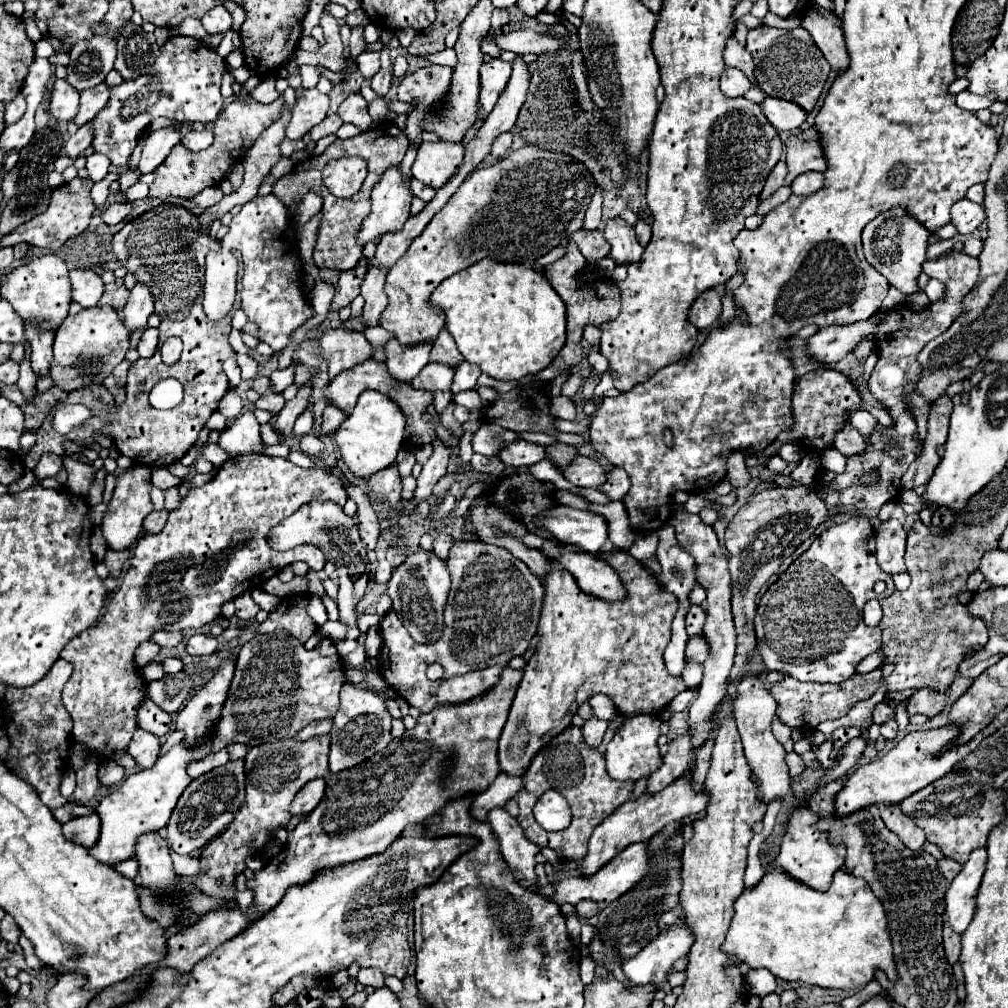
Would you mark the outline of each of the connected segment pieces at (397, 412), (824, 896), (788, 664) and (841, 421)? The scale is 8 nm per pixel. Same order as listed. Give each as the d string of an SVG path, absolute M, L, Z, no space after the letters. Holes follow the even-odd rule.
M366 390L358 398L358 404L352 410L352 414L334 432L334 440L344 456L346 466L358 478L370 478L378 470L388 468L390 464L396 462L398 451L404 440L404 426L406 426L406 418L394 400L390 400L388 396L376 390Z
M782 870L766 872L754 890L744 890L734 904L734 918L722 946L728 956L738 956L750 968L768 968L776 978L804 982L822 988L856 990L874 980L876 970L886 972L890 982L898 980L894 948L888 932L888 918L882 902L874 896L868 882L846 872L838 872L828 892L816 892L792 880Z
M852 516L842 524L832 524L820 538L812 542L808 552L804 552L780 578L774 582L758 604L758 612L754 618L758 652L772 672L790 674L802 682L842 682L854 676L854 670L862 658L876 652L880 642L880 628L870 628L862 620L862 608L872 598L886 598L896 588L892 584L892 576L884 574L876 562L875 553L876 530L870 526L868 518ZM876 580L884 580L888 586L882 594L872 590Z
M818 366L816 370L804 374L796 388L794 388L794 396L792 396L792 412L794 412L794 430L790 432L782 432L778 438L769 445L765 450L766 461L777 455L780 447L786 443L798 445L799 442L810 442L810 448L822 451L833 446L833 438L836 432L842 430L842 426L848 422L850 412L860 410L862 408L862 398L858 388L854 386L854 382L836 370Z

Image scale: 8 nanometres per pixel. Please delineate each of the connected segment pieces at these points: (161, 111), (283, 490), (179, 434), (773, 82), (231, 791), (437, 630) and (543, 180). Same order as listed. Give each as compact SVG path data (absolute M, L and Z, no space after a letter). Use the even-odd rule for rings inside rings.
M174 36L170 38L164 46L162 46L162 54L154 64L154 74L136 78L136 80L126 80L120 86L114 86L110 92L110 100L108 104L98 112L98 116L90 122L94 124L94 142L92 146L96 148L96 152L106 154L112 162L112 166L126 166L130 154L134 152L138 138L144 134L144 130L148 128L148 124L158 118L158 116L166 116L172 122L202 122L202 124L210 124L218 118L218 114L224 108L224 98L220 94L220 86L222 86L222 76L226 74L226 62L224 58L220 58L214 50L206 48L204 42L196 40L196 38L188 38L188 36Z
M240 454L226 460L216 476L200 486L192 488L178 510L174 510L168 518L168 524L160 534L146 534L132 550L132 566L122 578L122 586L112 596L112 604L108 604L102 620L92 628L80 632L68 646L64 646L60 658L72 662L74 672L62 690L62 704L74 720L74 742L82 744L82 748L108 762L114 754L126 754L128 744L138 730L138 708L146 698L146 682L142 678L140 668L134 662L136 648L148 640L156 630L198 630L210 622L216 622L220 616L220 608L224 602L234 600L238 594L244 594L252 588L262 586L264 592L276 594L280 598L290 594L306 594L308 582L306 578L294 576L290 582L280 582L276 576L282 568L302 560L312 570L322 570L326 564L324 554L314 546L298 546L288 552L276 552L268 546L268 532L282 522L286 516L294 514L302 504L314 498L330 498L344 506L346 490L342 482L322 468L298 468L286 458L272 458L266 454Z
M162 204L134 220L130 220L128 224L124 224L124 228L112 238L112 248L114 254L118 256L118 260L122 260L122 266L128 268L128 272L136 274L136 280L146 282L154 294L154 308L156 314L162 318L158 330L160 330L160 344L168 338L168 336L180 336L184 342L184 352L182 358L178 360L178 364L174 366L166 366L160 360L160 354L148 358L148 360L138 360L130 366L128 370L128 384L126 384L126 402L122 406L116 406L112 400L106 400L100 390L96 392L96 386L88 386L82 390L74 390L68 396L70 404L84 404L88 408L92 408L96 412L94 418L90 418L88 422L84 422L82 426L78 426L72 434L68 434L68 438L72 438L76 444L82 444L82 440L92 440L90 432L104 432L108 436L112 436L116 448L120 454L132 458L132 462L136 464L144 464L148 468L162 468L162 466L170 466L174 462L178 462L196 442L200 430L206 426L208 418L212 416L212 412L216 412L218 402L222 400L222 396L228 392L228 378L222 370L222 362L234 354L230 342L228 342L228 334L232 330L231 320L234 312L241 307L241 298L236 297L232 310L226 315L222 322L210 322L206 318L206 314L202 314L202 270L204 270L204 258L210 250L218 250L220 242L214 238L208 238L206 234L200 232L200 222L196 216L192 216L188 210L178 208L178 206L168 206ZM164 378L176 378L182 388L184 388L184 400L182 404L178 404L172 410L156 410L148 404L148 392Z
M758 26L748 30L748 42L746 50L754 58L754 78L756 86L774 98L784 98L794 104L798 104L802 110L812 112L816 106L818 96L822 94L822 88L826 84L830 64L814 44L812 36L804 28L794 30L778 30L770 26Z
M244 760L228 762L222 770L212 770L202 778L192 780L192 784L182 792L178 806L168 822L168 842L178 854L190 854L208 844L216 834L220 834L236 816L240 804L244 802Z
M416 550L412 556L400 564L388 582L388 596L394 600L394 612L402 620L404 628L418 644L436 642L444 628L444 606L450 592L450 574L446 564L434 554Z
M524 146L520 150L514 150L508 158L498 160L494 166L474 170L388 272L386 294L390 302L380 316L380 326L392 332L402 344L436 340L438 332L444 328L446 314L442 308L430 304L430 296L442 280L488 256L492 256L492 260L496 262L532 266L540 256L548 254L562 240L570 238L576 230L582 228L584 214L596 190L598 184L594 176L580 160L570 154L544 150L538 146Z

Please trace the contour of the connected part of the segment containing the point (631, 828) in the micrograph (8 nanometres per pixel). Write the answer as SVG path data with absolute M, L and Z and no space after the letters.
M680 776L668 788L658 792L658 796L642 794L638 800L634 800L634 802L630 800L630 802L622 804L614 814L610 814L610 818L606 818L606 822L602 822L602 826L598 826L598 830L594 830L594 834L588 842L588 852L586 852L586 856L584 856L584 860L578 868L580 874L582 876L588 876L588 874L592 876L596 870L600 870L606 862L610 862L626 846L630 846L634 842L648 842L666 824L678 822L678 820L682 820L690 814L698 814L702 810L706 810L706 806L708 806L706 792L704 790L694 792L690 776Z

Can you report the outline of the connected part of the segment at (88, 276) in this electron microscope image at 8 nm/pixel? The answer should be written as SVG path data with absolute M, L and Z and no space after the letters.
M70 270L72 280L72 300L82 308L92 308L98 304L104 284L102 278L92 270Z

